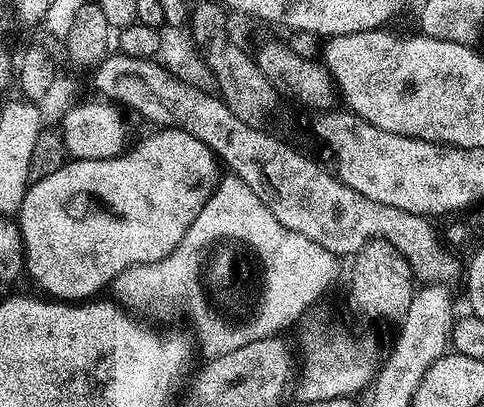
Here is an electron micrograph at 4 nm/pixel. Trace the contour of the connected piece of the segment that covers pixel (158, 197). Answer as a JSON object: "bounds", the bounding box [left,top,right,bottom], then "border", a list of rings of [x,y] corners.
{"bounds":[18,130,222,301],"border":[[[180,130],[153,132],[130,153],[106,160],[73,159],[58,173],[29,186],[18,212],[18,226],[24,242],[26,275],[45,291],[45,296],[56,301],[88,301],[99,296],[96,294],[103,287],[112,287],[129,267],[162,261],[186,237],[186,229],[194,225],[194,217],[202,213],[202,205],[216,192],[222,167],[207,145]]]}

